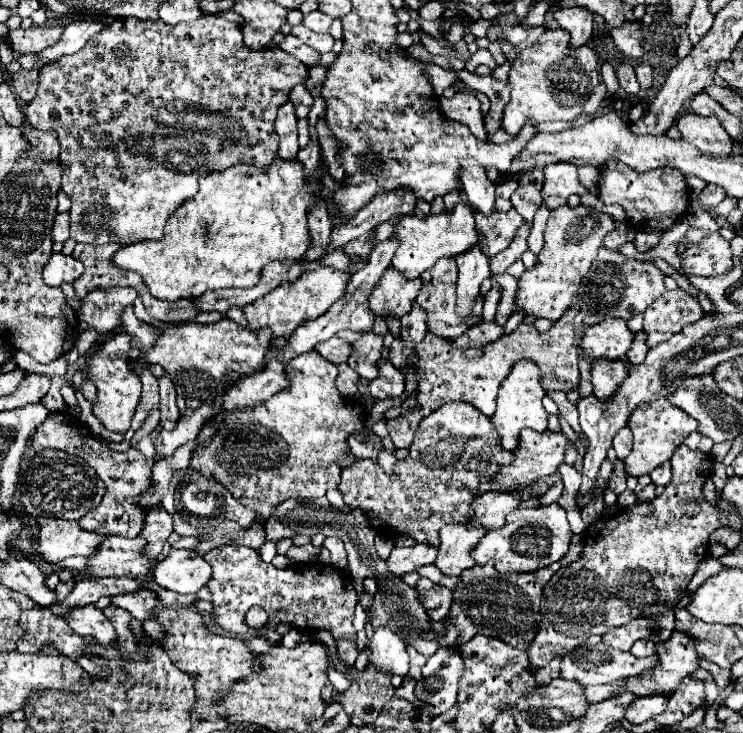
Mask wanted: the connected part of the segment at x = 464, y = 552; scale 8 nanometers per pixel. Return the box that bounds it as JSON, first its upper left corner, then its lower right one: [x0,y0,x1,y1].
[436,524,486,576]

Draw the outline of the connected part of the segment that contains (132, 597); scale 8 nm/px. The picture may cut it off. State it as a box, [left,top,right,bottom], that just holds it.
[112,590,158,620]

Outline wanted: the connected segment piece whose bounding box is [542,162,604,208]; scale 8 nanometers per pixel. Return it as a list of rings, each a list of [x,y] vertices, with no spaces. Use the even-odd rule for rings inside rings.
[[[556,162],[548,164],[544,168],[544,188],[542,188],[542,198],[550,196],[570,196],[570,194],[580,194],[581,204],[594,208],[594,202],[598,202],[602,208],[604,203],[598,197],[588,191],[578,180],[578,168],[568,164],[568,162]]]

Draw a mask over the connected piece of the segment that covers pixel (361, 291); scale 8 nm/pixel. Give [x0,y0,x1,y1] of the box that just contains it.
[268,240,396,362]

